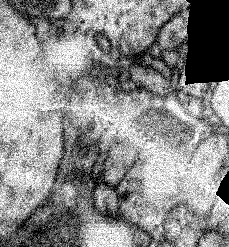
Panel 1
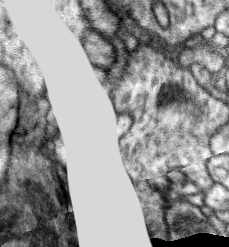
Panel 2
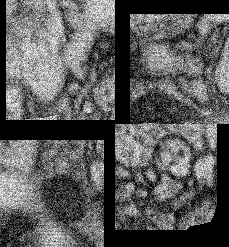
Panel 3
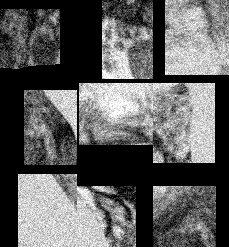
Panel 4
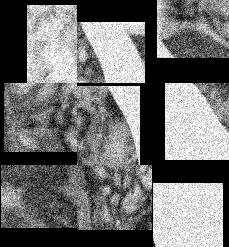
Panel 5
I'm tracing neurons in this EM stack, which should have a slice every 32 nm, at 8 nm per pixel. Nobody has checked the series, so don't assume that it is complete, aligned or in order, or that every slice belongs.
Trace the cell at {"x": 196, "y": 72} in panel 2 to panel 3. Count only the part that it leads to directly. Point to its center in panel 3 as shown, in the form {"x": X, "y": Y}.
{"x": 199, "y": 90}

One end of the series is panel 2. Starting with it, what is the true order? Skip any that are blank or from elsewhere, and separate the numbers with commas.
2, 4, 1, 5, 3

